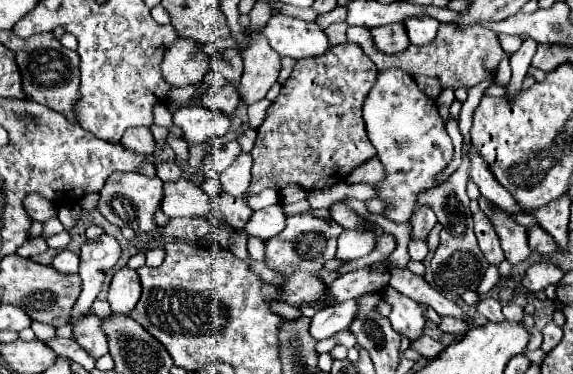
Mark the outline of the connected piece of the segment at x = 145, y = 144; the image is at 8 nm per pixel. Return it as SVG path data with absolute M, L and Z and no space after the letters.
M136 126L136 128L126 130L120 144L134 150L134 152L138 152L138 154L152 154L154 146L156 146L154 136L150 134L150 130L146 126Z

